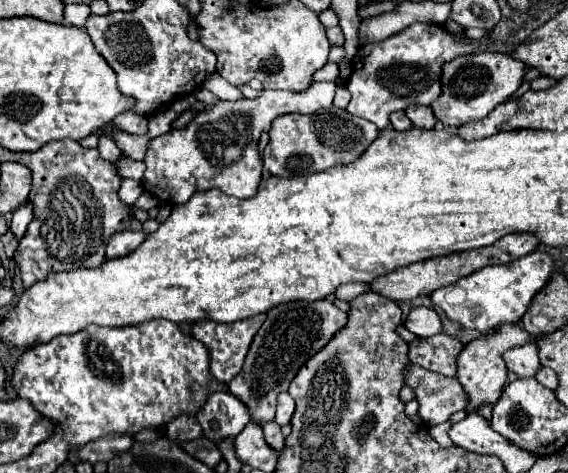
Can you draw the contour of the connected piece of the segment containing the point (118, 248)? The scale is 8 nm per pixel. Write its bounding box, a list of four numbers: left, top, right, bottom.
[106,232,146,258]

